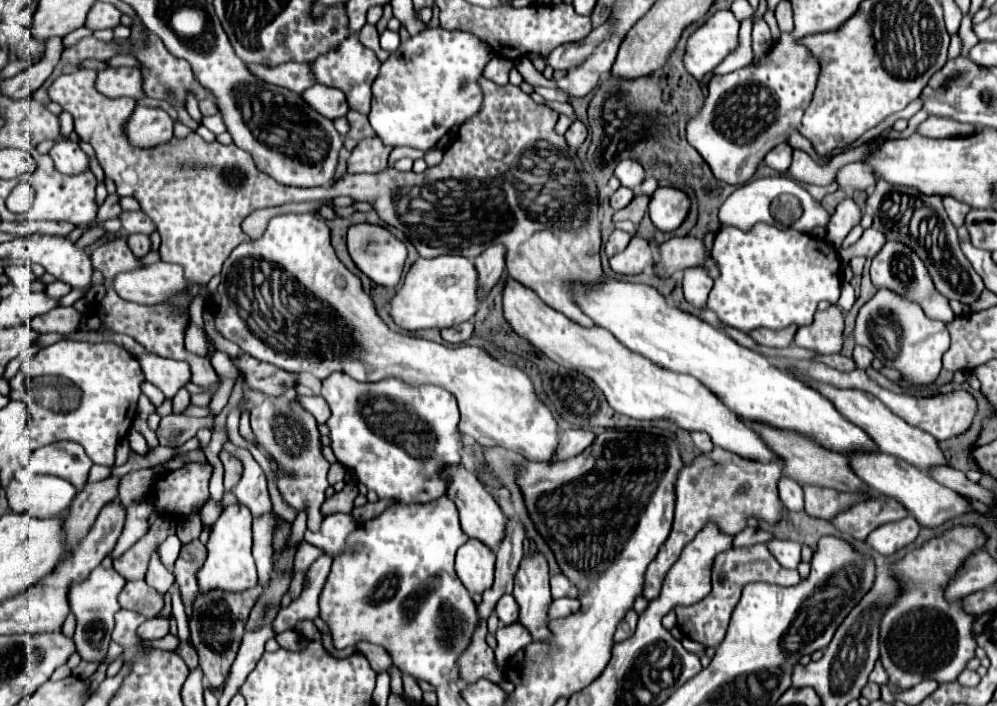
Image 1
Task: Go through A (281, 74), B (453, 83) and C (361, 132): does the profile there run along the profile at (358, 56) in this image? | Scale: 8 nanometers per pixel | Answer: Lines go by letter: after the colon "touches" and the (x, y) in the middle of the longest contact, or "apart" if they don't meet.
A: touches (311, 73)
B: touches (371, 90)
C: touches (358, 111)

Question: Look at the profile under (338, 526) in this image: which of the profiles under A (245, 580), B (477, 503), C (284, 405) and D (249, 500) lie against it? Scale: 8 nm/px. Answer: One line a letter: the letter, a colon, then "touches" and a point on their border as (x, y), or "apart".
A: apart
B: apart
C: touches (319, 528)
D: apart

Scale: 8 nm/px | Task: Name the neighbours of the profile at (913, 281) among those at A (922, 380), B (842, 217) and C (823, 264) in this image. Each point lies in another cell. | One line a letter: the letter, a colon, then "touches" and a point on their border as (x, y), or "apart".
A: touches (914, 302)
B: apart
C: apart

